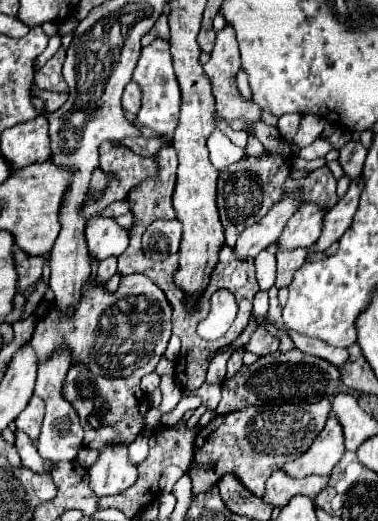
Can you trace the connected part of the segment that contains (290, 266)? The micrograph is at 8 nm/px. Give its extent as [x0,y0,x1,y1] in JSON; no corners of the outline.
[275,248,307,288]

